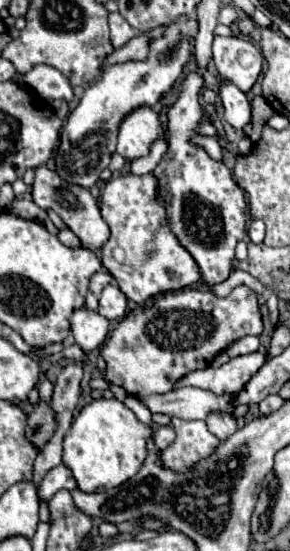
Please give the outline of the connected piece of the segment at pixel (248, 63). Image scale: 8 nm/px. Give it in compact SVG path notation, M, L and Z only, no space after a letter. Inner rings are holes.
M214 37L212 53L214 53L214 63L220 73L220 79L228 79L228 83L232 83L232 85L240 87L240 91L248 93L262 71L260 47L256 47L250 39L244 39L244 37Z

